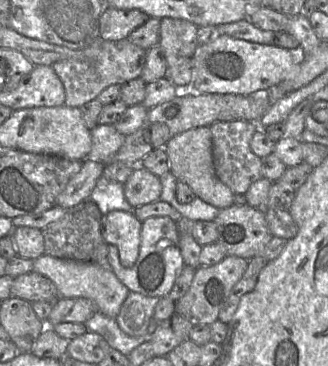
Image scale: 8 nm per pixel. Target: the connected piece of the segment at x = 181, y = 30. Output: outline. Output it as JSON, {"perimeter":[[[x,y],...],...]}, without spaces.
{"perimeter":[[[174,18],[160,19],[160,40],[169,68],[191,59],[198,47],[197,30],[193,23]]]}

